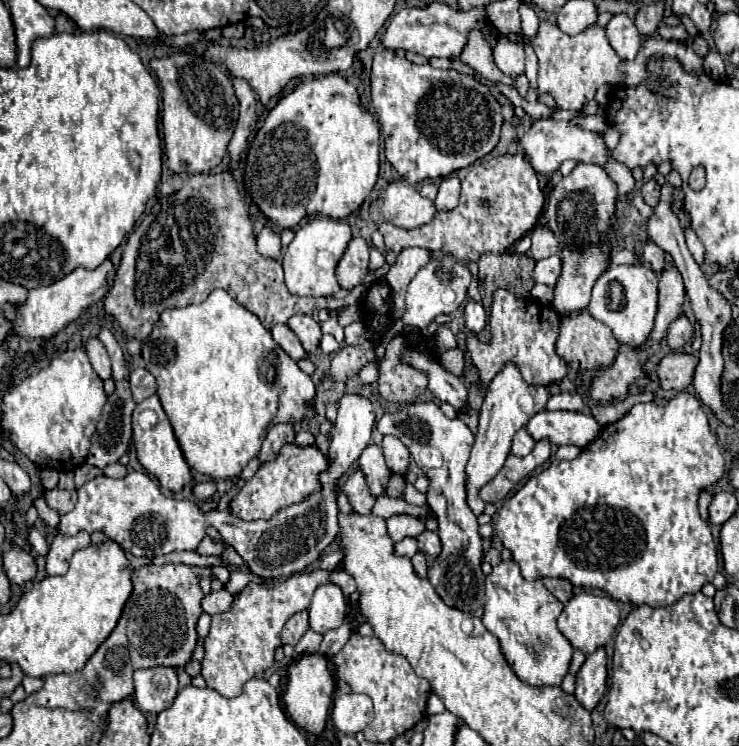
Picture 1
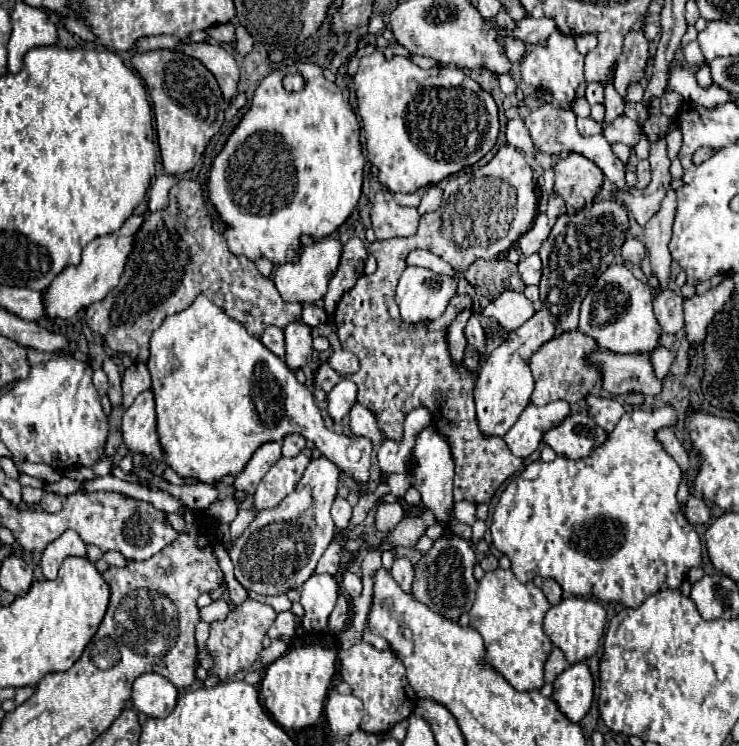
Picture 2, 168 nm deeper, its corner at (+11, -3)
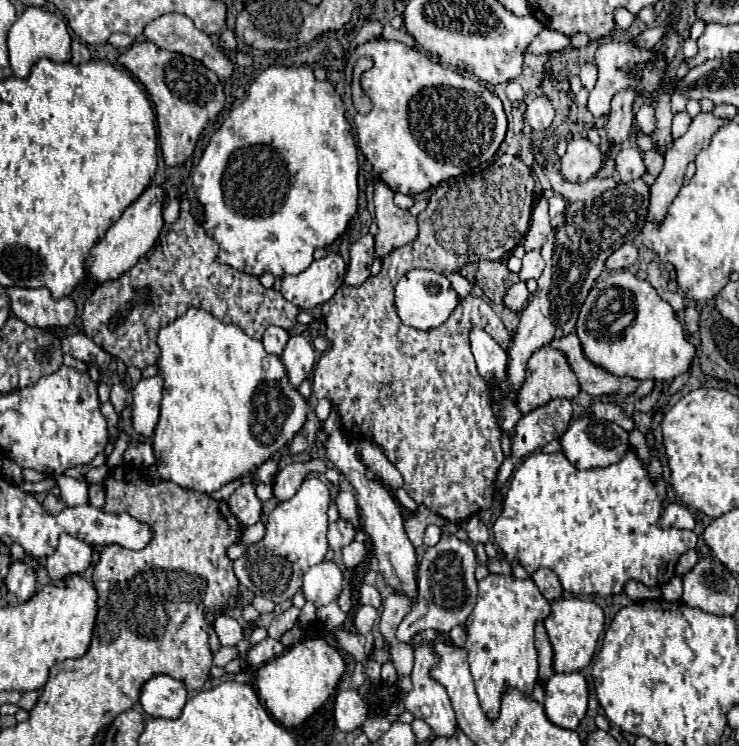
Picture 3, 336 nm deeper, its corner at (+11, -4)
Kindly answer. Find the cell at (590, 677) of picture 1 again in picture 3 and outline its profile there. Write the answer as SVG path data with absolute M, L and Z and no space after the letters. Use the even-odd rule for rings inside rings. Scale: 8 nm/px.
M579 672L553 674L545 684L543 708L555 726L575 730L587 712L585 678Z

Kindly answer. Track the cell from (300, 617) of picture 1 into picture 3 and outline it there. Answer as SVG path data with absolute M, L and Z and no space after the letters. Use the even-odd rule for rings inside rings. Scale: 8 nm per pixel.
M289 606L283 614L279 614L277 618L273 618L271 626L267 628L269 636L275 638L275 640L279 640L287 630L291 630L291 628L297 624L299 614L301 614L301 608L297 608L297 606Z

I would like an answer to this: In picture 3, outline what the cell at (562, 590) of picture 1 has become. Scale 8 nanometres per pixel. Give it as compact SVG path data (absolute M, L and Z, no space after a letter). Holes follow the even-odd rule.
M539 568L537 572L533 572L531 578L533 578L533 582L537 584L539 592L541 592L549 602L561 598L563 588L561 588L561 582L559 582L559 578L555 576L553 570L549 570L549 568Z

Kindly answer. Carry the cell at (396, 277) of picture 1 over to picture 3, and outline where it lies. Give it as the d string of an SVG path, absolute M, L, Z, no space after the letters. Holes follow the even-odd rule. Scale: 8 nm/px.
M455 272L455 274L449 274L447 278L449 278L451 286L455 288L455 292L459 294L459 298L465 298L465 296L469 296L469 294L471 294L471 288L473 288L473 284L471 284L467 278L463 278L459 272Z

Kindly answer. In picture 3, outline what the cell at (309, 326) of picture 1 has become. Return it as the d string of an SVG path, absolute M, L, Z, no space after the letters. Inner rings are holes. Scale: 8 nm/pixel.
M291 336L281 356L281 362L285 364L289 384L293 388L299 388L315 366L315 348L305 336Z

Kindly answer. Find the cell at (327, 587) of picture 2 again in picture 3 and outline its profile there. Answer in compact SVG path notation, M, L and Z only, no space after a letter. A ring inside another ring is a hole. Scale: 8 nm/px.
M323 560L307 570L303 578L303 592L305 598L311 600L315 606L325 606L339 598L341 584L343 584L341 568L331 560Z

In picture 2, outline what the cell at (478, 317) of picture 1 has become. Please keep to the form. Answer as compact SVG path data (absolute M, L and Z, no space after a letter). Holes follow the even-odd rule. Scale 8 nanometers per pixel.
M471 315L465 325L465 337L473 347L477 347L479 351L485 351L485 331L475 315Z

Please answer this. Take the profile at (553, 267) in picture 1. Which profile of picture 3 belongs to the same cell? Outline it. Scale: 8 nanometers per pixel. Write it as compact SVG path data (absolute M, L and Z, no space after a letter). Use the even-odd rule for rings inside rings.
M531 250L531 252L527 252L523 256L523 268L519 272L519 278L521 280L529 280L529 278L537 280L541 276L543 268L545 268L545 262L541 258L541 252L539 250Z

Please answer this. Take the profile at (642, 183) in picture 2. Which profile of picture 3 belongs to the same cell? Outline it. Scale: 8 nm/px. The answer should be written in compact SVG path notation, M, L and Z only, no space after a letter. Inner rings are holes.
M647 150L647 152L643 154L643 160L645 160L645 166L647 166L647 172L653 174L653 176L657 176L657 174L661 172L663 162L665 162L663 154L657 152L657 150Z

